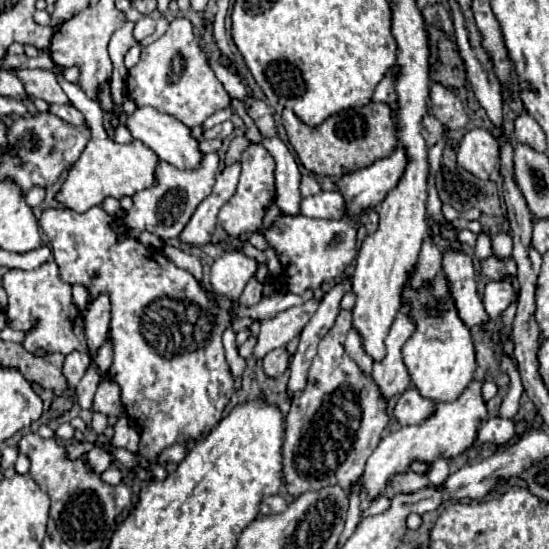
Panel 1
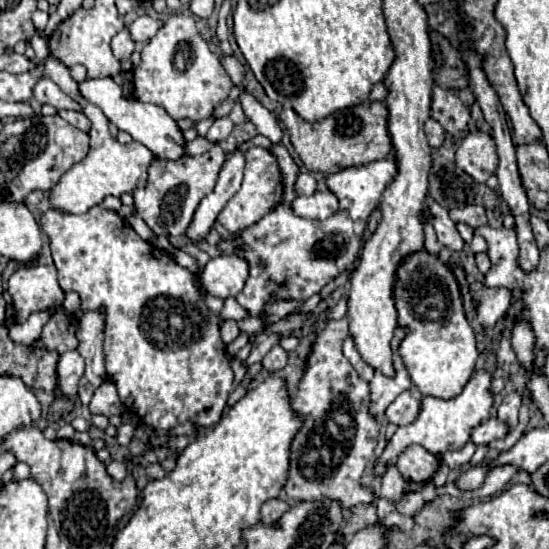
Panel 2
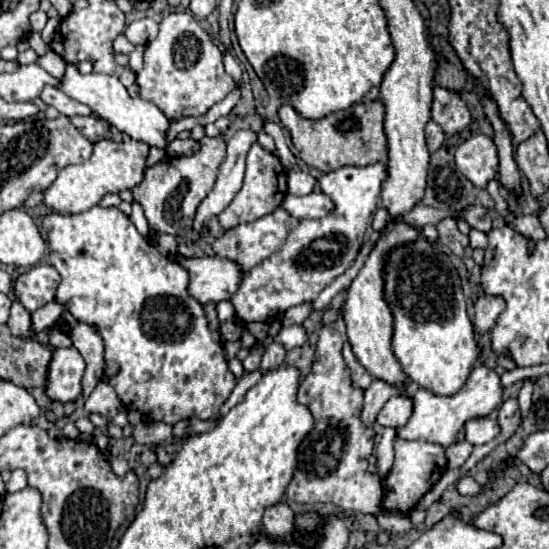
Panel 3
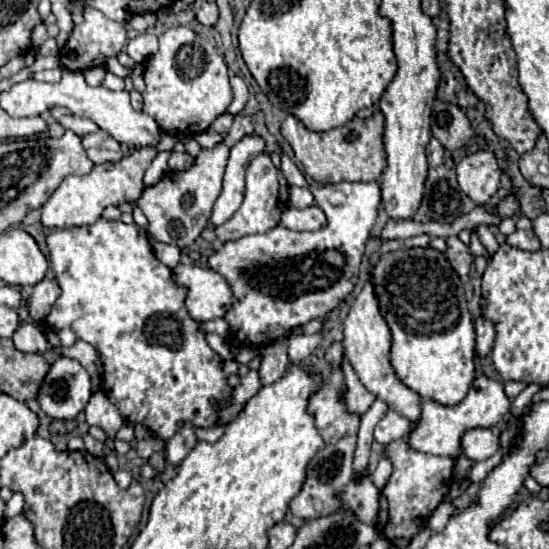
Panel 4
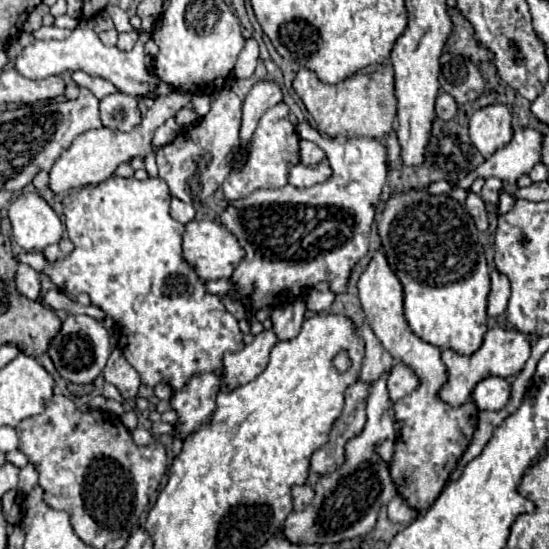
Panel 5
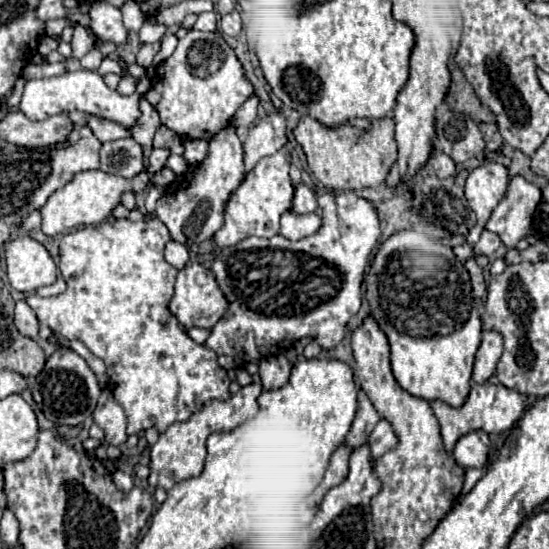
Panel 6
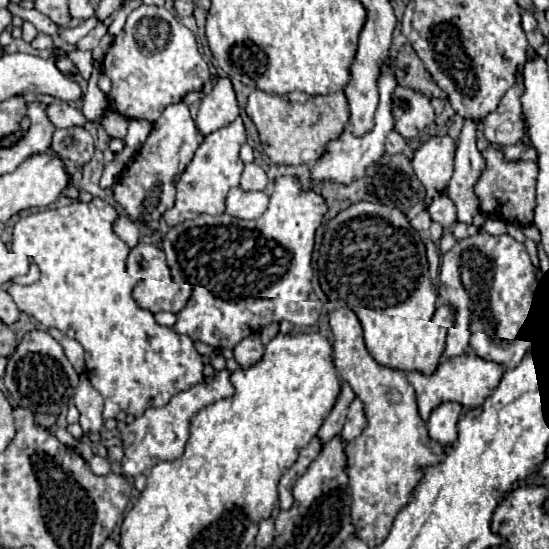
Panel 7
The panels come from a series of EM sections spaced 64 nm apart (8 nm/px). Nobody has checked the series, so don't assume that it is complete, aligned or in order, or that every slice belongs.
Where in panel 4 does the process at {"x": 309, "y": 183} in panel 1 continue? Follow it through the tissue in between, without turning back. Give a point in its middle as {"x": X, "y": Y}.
{"x": 299, "y": 198}

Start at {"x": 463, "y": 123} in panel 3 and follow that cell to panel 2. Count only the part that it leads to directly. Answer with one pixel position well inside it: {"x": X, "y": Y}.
{"x": 448, "y": 109}

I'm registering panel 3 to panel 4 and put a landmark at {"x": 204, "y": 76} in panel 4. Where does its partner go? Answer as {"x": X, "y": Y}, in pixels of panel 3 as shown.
{"x": 202, "y": 62}

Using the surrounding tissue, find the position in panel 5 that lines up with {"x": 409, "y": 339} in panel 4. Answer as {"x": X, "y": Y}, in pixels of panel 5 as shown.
{"x": 426, "y": 292}

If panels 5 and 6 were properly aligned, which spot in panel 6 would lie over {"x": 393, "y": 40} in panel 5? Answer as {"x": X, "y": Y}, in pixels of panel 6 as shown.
{"x": 395, "y": 95}

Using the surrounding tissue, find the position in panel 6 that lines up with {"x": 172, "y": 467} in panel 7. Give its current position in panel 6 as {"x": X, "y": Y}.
{"x": 193, "y": 484}

